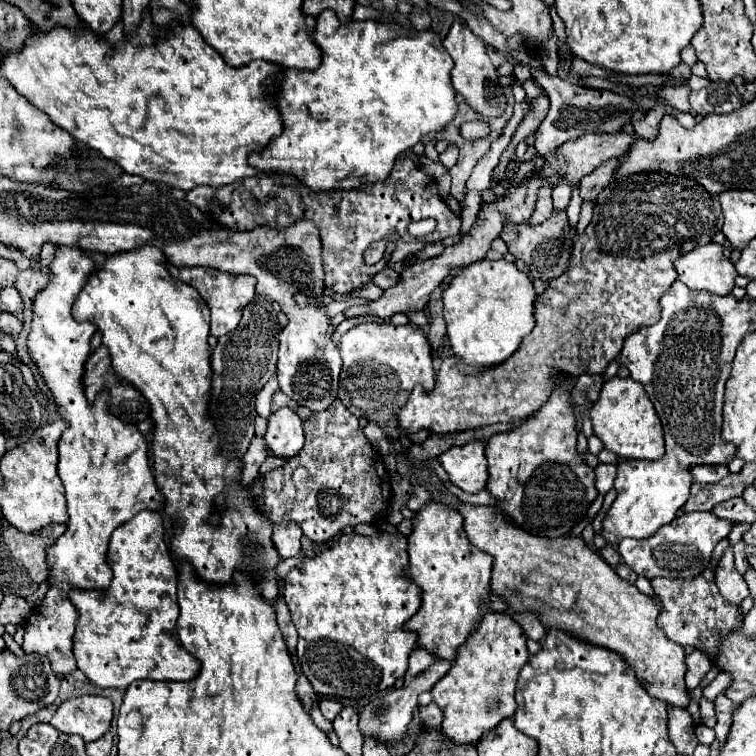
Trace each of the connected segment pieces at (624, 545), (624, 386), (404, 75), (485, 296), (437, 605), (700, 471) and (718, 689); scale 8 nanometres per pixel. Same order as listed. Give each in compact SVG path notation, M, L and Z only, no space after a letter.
M711 511L681 513L679 517L675 517L675 521L671 521L671 525L665 525L653 537L647 537L643 541L623 539L619 543L619 553L621 553L623 561L637 575L643 575L647 579L653 579L653 577L671 577L671 579L673 577L683 577L683 579L689 579L689 577L695 577L697 573L701 573L709 565L715 545L721 539L725 539L731 533L731 529L733 529L731 521L719 519Z
M613 377L605 381L599 399L591 409L593 433L603 441L605 449L613 451L621 459L661 459L665 453L661 421L649 401L645 389L631 377Z
M333 9L317 17L313 31L315 43L323 51L323 61L315 71L303 71L305 81L295 77L293 69L285 69L281 89L277 93L279 111L285 129L267 149L249 157L249 163L265 173L291 173L313 191L357 189L361 183L385 181L397 155L409 151L425 135L441 133L457 115L455 87L451 83L453 59L443 49L443 39L433 29L407 31L399 23L349 21L341 23Z
M481 259L461 269L459 275L453 277L451 285L443 291L443 317L447 323L447 339L457 357L461 357L469 367L463 367L465 373L477 373L479 369L485 369L487 365L495 365L499 361L505 361L515 349L519 349L525 335L531 333L535 327L535 289L533 281L527 277L527 273L519 271L515 263L509 263L505 259L489 261Z
M429 503L413 517L413 533L409 535L409 569L407 573L423 589L421 609L403 629L417 633L417 645L427 653L453 661L457 647L465 643L477 627L481 603L489 599L489 579L493 557L477 549L463 531L463 517L443 505Z
M697 465L697 467L693 467L693 477L695 477L695 481L701 481L701 483L717 483L727 475L729 475L727 465Z
M721 671L721 673L705 687L703 697L709 699L709 701L713 701L713 699L715 699L719 693L723 693L731 683L733 683L733 675L731 675L729 671Z

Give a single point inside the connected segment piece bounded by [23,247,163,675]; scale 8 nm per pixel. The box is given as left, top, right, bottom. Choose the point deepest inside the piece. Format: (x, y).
(103, 463)

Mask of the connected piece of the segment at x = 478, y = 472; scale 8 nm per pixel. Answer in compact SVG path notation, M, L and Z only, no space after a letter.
M471 441L467 445L453 445L439 455L443 469L447 471L453 485L465 493L479 493L487 487L487 465L483 455L485 443Z

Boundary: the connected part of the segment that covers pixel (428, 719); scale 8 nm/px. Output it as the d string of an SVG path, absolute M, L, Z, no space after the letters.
M429 703L427 707L423 707L419 711L419 717L423 721L423 725L429 725L429 727L439 727L441 721L443 721L443 711L439 709L437 703Z

